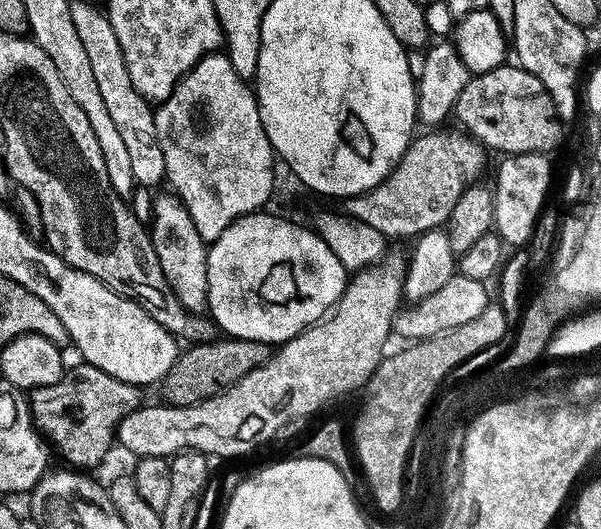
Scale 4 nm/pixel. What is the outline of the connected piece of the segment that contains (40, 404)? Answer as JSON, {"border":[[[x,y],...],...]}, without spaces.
{"border":[[[80,364],[74,375],[65,373],[56,382],[37,386],[31,391],[28,406],[32,409],[31,425],[43,441],[51,444],[72,468],[96,466],[114,446],[117,425],[142,405],[141,387],[123,383],[100,368]]]}

